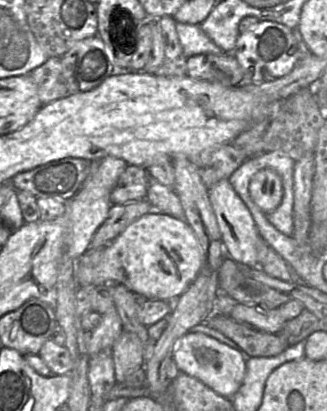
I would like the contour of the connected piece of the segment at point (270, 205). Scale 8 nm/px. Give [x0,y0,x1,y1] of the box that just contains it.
[249,169,283,213]

